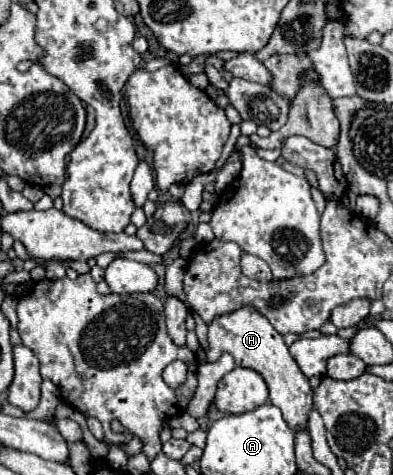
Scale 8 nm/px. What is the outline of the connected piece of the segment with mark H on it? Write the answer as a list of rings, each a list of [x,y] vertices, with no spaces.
[[[243,307],[213,319],[213,323],[209,323],[207,361],[217,361],[221,353],[229,353],[239,367],[253,369],[263,377],[269,387],[269,401],[281,409],[283,419],[293,431],[307,429],[309,411],[313,409],[313,389],[309,387],[309,379],[299,371],[287,345],[283,343],[283,337],[263,315],[259,315],[253,307]]]

